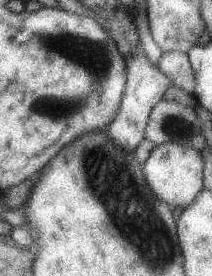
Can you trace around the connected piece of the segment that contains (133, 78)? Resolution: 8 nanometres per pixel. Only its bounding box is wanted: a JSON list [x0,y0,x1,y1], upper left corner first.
[105,49,174,154]

